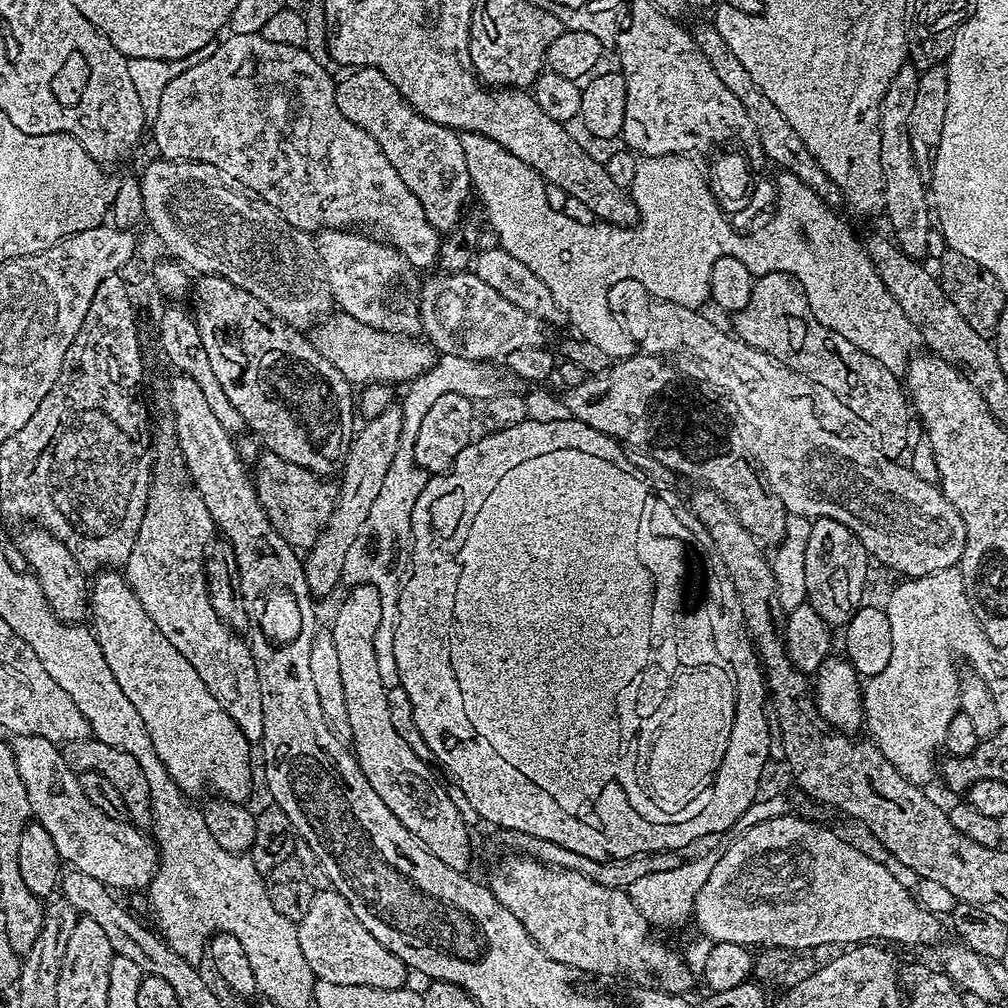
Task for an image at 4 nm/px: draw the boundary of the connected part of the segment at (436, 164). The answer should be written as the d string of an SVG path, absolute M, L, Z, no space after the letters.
M358 68L336 84L336 105L350 122L354 122L390 158L398 178L406 182L410 194L422 202L422 210L437 233L447 234L465 215L468 191L474 188L472 169L466 166L466 144L455 131L428 120L405 100L404 95L377 68Z

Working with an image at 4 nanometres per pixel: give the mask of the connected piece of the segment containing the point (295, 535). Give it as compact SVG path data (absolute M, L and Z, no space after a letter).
M261 451L256 458L254 483L258 498L266 510L266 518L270 518L274 530L286 538L291 548L312 548L326 530L336 509L337 485L331 479L314 474L302 466L294 466L294 462L284 460L273 452Z

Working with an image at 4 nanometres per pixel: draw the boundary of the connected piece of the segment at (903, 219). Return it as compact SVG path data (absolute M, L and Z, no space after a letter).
M905 62L898 74L894 74L890 86L886 86L886 94L880 107L880 137L884 175L882 212L888 215L888 220L896 231L896 247L901 248L910 258L923 261L928 252L928 243L932 240L932 232L934 236L934 220L930 215L930 192L926 187L926 176L915 160L914 147L910 140L910 112L916 101L919 76L920 72L911 63Z

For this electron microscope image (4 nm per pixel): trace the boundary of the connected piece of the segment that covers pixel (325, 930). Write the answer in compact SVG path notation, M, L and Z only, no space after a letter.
M317 891L306 916L300 920L296 929L302 954L306 954L306 962L310 962L310 970L316 979L334 982L338 986L374 986L386 990L405 987L409 983L408 976L410 977L408 965L402 963L390 950L386 950L386 946L382 946L382 942L378 942L378 938L374 938L374 934L370 934L362 922L358 922L358 914L354 914L350 902L346 902L343 891L332 891L336 892Z

